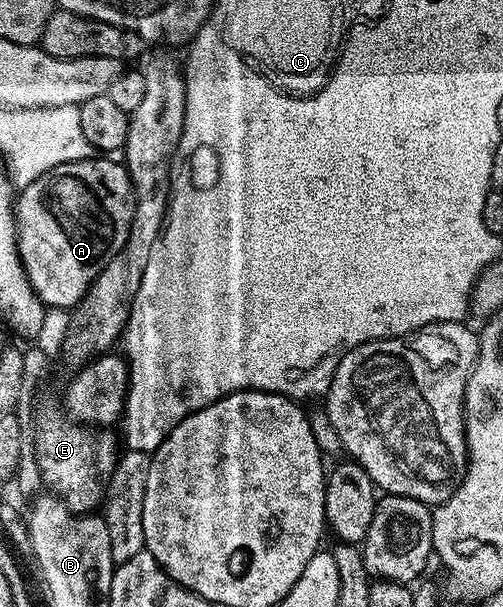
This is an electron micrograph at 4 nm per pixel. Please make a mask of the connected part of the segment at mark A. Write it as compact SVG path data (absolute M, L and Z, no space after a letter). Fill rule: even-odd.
M94 156L87 160L75 160L71 164L59 164L59 168L51 168L51 172L47 172L39 180L27 184L16 195L17 251L21 257L21 263L31 288L36 292L39 300L46 308L68 311L70 308L79 305L83 300L83 296L91 288L93 281L99 276L99 272L103 272L103 268L109 263L111 256L115 256L115 252L119 252L119 248L123 248L123 244L127 240L129 229L131 228L131 220L135 216L135 204L137 201L135 200L135 192L131 184L131 176L125 171L124 165L120 161L112 162L109 158L112 157Z

